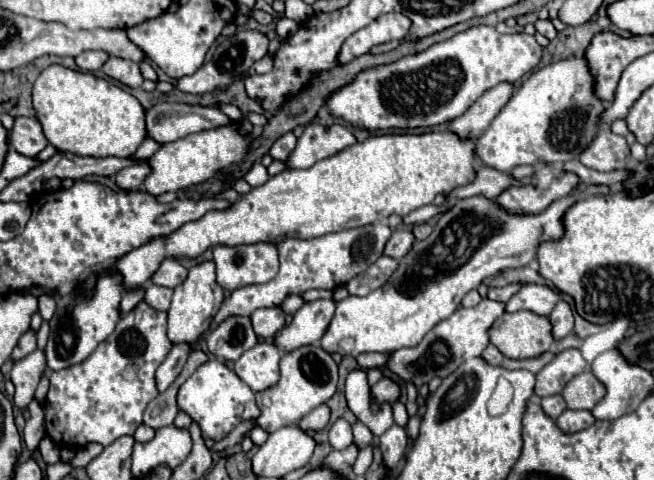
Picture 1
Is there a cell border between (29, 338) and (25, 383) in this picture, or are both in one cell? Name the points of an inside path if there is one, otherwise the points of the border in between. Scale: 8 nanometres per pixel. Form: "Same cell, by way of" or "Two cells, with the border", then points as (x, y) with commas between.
Two cells, with the border (15, 362), (20, 361), (20, 359), (24, 359), (24, 357), (27, 357), (28, 355), (30, 355), (30, 353), (33, 353), (37, 349)

